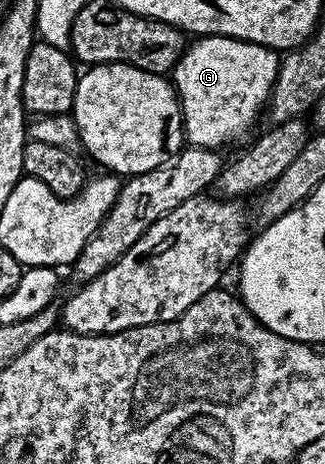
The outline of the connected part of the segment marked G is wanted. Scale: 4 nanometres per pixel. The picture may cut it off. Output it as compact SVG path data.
M204 35L185 48L179 63L170 74L170 80L180 98L180 113L184 116L184 135L189 146L223 150L223 145L240 141L252 129L259 113L265 112L272 96L272 88L280 70L281 54L265 45L239 41L236 37Z

